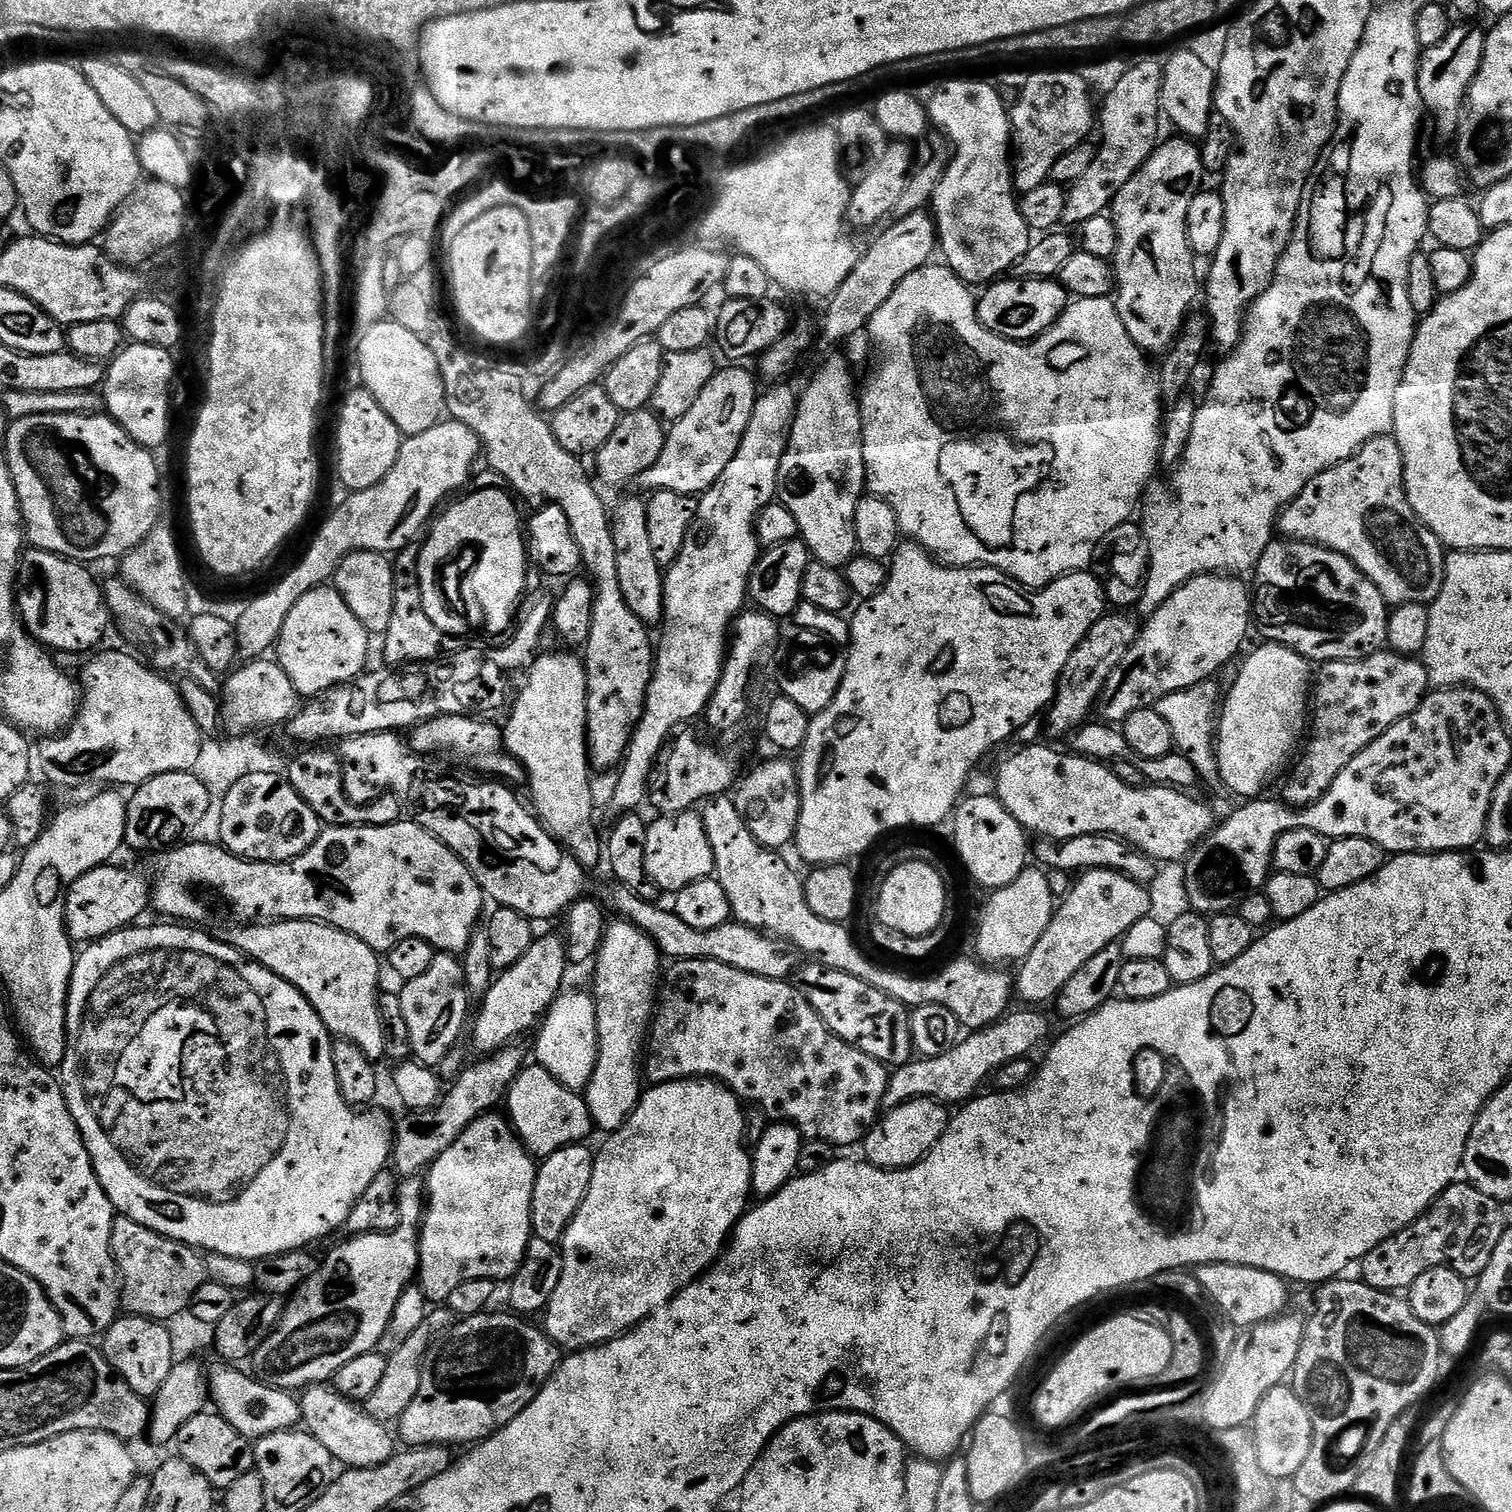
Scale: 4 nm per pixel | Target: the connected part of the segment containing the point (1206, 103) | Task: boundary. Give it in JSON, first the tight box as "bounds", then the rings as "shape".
{"bounds":[1160,52,1217,142],"shape":[[[1176,52],[1163,65],[1164,77],[1160,91],[1161,113],[1177,128],[1181,137],[1192,142],[1203,141],[1212,125],[1216,107],[1217,73],[1196,52]]]}

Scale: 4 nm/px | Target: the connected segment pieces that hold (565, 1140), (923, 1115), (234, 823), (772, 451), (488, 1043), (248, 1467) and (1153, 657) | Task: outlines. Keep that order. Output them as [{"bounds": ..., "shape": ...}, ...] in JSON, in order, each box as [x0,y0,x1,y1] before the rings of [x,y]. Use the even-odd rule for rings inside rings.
[{"bounds":[506,1062,594,1158],"shape":[[[535,1062],[529,1063],[523,1068],[518,1074],[518,1078],[510,1086],[506,1097],[507,1108],[506,1119],[511,1124],[512,1131],[520,1137],[525,1148],[536,1158],[543,1158],[571,1144],[587,1141],[589,1139],[587,1136],[594,1132],[587,1099],[581,1093],[570,1091],[565,1084],[560,1084],[558,1078],[554,1078],[554,1074],[550,1074],[550,1070],[546,1070]]]},{"bounds":[862,1100,949,1170],"shape":[[[911,1100],[897,1108],[889,1108],[868,1129],[862,1141],[863,1159],[876,1168],[895,1170],[914,1166],[940,1141],[949,1119],[949,1109],[937,1100]]]},{"bounds":[219,774,320,864],"shape":[[[246,774],[219,805],[219,843],[238,858],[253,864],[284,864],[298,858],[320,837],[318,814],[302,802],[298,790],[283,775]]]},{"bounds":[612,382,798,814],"shape":[[[784,382],[773,383],[776,385],[765,396],[764,393],[757,395],[750,422],[746,422],[742,442],[734,458],[730,458],[730,466],[726,466],[726,470],[722,470],[722,478],[718,478],[718,482],[714,482],[714,486],[699,497],[696,517],[690,526],[686,542],[671,568],[667,569],[664,578],[664,633],[661,634],[660,640],[658,636],[658,643],[654,648],[652,681],[644,703],[644,717],[637,722],[635,730],[632,731],[632,741],[628,744],[618,768],[620,777],[612,788],[612,808],[616,814],[632,814],[640,810],[644,802],[646,804],[650,796],[648,783],[652,780],[652,771],[655,768],[657,771],[658,761],[670,737],[681,727],[679,724],[683,720],[692,720],[699,712],[701,715],[707,709],[720,681],[720,675],[724,672],[732,625],[749,603],[748,583],[754,566],[762,555],[760,543],[756,541],[756,521],[760,519],[760,514],[767,504],[777,499],[778,470],[788,448],[788,434],[792,430],[798,388],[792,384],[780,383]]]},{"bounds":[472,935,570,1054],"shape":[[[537,935],[524,957],[493,979],[488,992],[479,1001],[480,1013],[472,1028],[472,1040],[480,1054],[507,1048],[519,1041],[519,1036],[526,1035],[528,1031],[531,1033],[547,1016],[557,996],[561,995],[570,961],[565,941],[557,936]]]},{"bounds":[174,1410,256,1490],"shape":[[[205,1410],[194,1414],[190,1422],[186,1422],[178,1430],[174,1441],[174,1448],[177,1448],[179,1459],[190,1462],[202,1478],[206,1478],[212,1483],[213,1489],[223,1490],[237,1478],[242,1478],[242,1474],[253,1471],[256,1466],[256,1449],[253,1441],[247,1440],[226,1418],[222,1418],[215,1410]]]},{"bounds":[1095,574,1254,726],"shape":[[[1205,574],[1187,580],[1182,587],[1173,590],[1170,598],[1166,598],[1166,602],[1162,602],[1162,606],[1143,621],[1126,658],[1122,658],[1110,678],[1106,678],[1100,697],[1096,699],[1095,715],[1113,726],[1123,725],[1134,710],[1155,708],[1159,700],[1167,695],[1211,681],[1219,668],[1226,667],[1236,655],[1239,657],[1240,647],[1248,636],[1248,624],[1250,628],[1254,620],[1249,585],[1247,588],[1240,580],[1243,579],[1232,574]]]}]

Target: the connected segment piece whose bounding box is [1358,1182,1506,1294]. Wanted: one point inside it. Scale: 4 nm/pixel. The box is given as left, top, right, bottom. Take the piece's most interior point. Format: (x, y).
(1459, 1231)

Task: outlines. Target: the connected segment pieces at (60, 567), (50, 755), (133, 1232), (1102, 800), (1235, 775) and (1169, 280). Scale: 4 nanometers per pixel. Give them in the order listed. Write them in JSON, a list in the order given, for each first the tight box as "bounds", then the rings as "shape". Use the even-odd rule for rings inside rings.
[{"bounds":[16,550,110,653],"shape":[[[39,550],[25,551],[20,557],[20,569],[16,572],[16,611],[28,635],[53,653],[91,653],[101,647],[100,639],[108,632],[110,613],[101,585],[84,568],[87,567],[83,563]]]},{"bounds":[38,652,202,788],"shape":[[[104,652],[101,656],[93,655],[88,665],[84,668],[84,673],[78,676],[78,687],[82,693],[82,699],[78,705],[75,720],[68,725],[63,734],[55,738],[44,738],[38,744],[38,768],[44,771],[44,776],[52,784],[61,784],[64,788],[80,788],[83,784],[132,784],[139,786],[145,784],[150,778],[158,774],[170,774],[171,772],[192,772],[195,763],[199,761],[200,746],[202,743],[202,733],[196,724],[196,719],[190,714],[190,710],[184,705],[184,700],[180,697],[179,689],[171,684],[171,679],[165,678],[161,673],[153,670],[143,659],[135,660],[132,656],[127,656],[124,652]]]},{"bounds":[112,1215,209,1322],"shape":[[[117,1215],[113,1219],[112,1254],[122,1281],[123,1311],[134,1316],[168,1322],[171,1316],[187,1309],[198,1286],[209,1283],[208,1265],[197,1249],[160,1236],[128,1216]]]},{"bounds":[994,743,1218,862],"shape":[[[1043,743],[1031,747],[1021,747],[1013,756],[1008,756],[1000,764],[994,776],[994,795],[1003,802],[1006,810],[1029,833],[1045,840],[1069,840],[1082,834],[1117,836],[1132,848],[1157,862],[1163,860],[1183,861],[1196,845],[1211,834],[1218,816],[1215,816],[1200,800],[1178,788],[1145,786],[1135,788],[1118,782],[1111,767],[1098,760],[1087,760],[1085,756],[1067,754],[1063,756],[1052,748],[1043,748]]]},{"bounds":[1215,642,1314,798],"shape":[[[1264,642],[1261,645],[1261,648],[1254,649],[1248,657],[1247,655],[1243,657],[1244,665],[1241,666],[1228,697],[1223,697],[1222,711],[1218,716],[1218,739],[1215,741],[1215,751],[1217,765],[1220,767],[1220,779],[1223,786],[1228,787],[1234,795],[1244,796],[1240,798],[1259,797],[1263,793],[1260,791],[1280,771],[1283,773],[1289,767],[1305,735],[1306,721],[1310,716],[1310,685],[1314,676],[1313,673],[1308,673],[1309,661],[1281,644]]]},{"bounds":[1110,139,1202,356],"shape":[[[1165,139],[1157,147],[1156,153],[1135,172],[1126,186],[1122,186],[1122,190],[1118,190],[1110,209],[1112,225],[1116,228],[1116,248],[1112,259],[1116,312],[1131,340],[1148,356],[1161,355],[1171,347],[1191,311],[1190,306],[1200,294],[1196,272],[1198,262],[1186,234],[1186,214],[1194,195],[1192,183],[1202,172],[1200,150],[1187,139],[1175,139]]]}]

